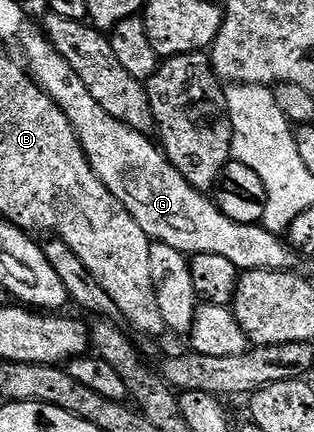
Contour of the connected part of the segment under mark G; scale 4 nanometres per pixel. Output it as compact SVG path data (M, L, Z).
M43 32L25 35L24 53L28 56L26 68L32 80L70 119L98 179L106 183L110 193L130 211L134 223L138 223L153 242L166 243L185 255L222 255L241 271L257 269L286 273L297 268L297 254L283 236L271 233L263 224L234 223L207 192L182 179L149 134L134 131L126 127L126 123L114 119L114 115L106 115L106 111L94 103L94 95L86 91L86 83L78 79L74 67L66 63Z

